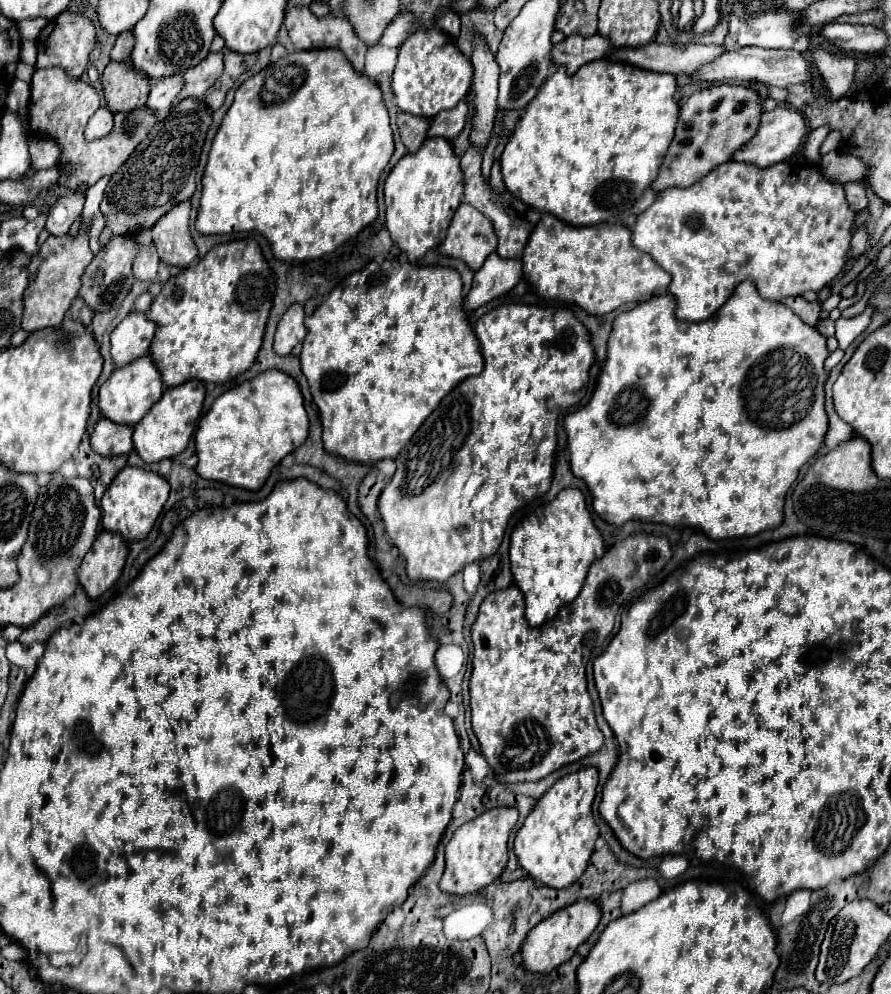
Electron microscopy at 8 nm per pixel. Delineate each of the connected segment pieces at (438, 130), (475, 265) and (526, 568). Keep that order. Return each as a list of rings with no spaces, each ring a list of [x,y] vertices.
[[[462,99],[454,109],[442,111],[438,117],[432,119],[428,137],[444,137],[444,139],[458,137],[458,133],[464,129],[466,115],[468,115],[468,103],[466,99]]]
[[[462,203],[454,213],[440,253],[462,259],[470,269],[478,271],[486,257],[496,251],[496,235],[492,223],[472,205]]]
[[[570,487],[562,489],[554,501],[540,505],[527,515],[510,535],[510,565],[514,583],[526,599],[526,621],[530,627],[540,627],[552,619],[564,603],[578,597],[588,567],[606,553],[604,539],[594,527],[586,509],[584,495]]]

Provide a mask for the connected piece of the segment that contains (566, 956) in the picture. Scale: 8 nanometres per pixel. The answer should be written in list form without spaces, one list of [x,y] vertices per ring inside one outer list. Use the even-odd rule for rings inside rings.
[[[586,899],[586,901],[578,901],[574,905],[564,907],[562,911],[550,915],[548,919],[544,919],[542,923],[538,923],[526,937],[524,945],[522,945],[522,959],[524,959],[524,967],[528,971],[536,971],[536,973],[548,973],[554,967],[566,963],[572,959],[572,955],[576,953],[576,949],[592,935],[592,931],[598,927],[602,919],[602,909],[594,899]]]

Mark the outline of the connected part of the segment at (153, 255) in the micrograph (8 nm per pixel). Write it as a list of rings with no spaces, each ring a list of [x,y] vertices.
[[[142,245],[142,253],[136,257],[132,273],[136,281],[154,281],[156,273],[158,273],[158,265],[160,265],[160,257],[154,249],[154,245]]]

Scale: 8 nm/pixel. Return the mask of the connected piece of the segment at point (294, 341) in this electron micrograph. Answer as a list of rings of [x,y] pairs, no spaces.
[[[294,303],[280,319],[278,329],[276,329],[276,339],[274,339],[274,351],[278,355],[288,355],[292,349],[304,341],[306,337],[306,327],[304,327],[304,305]]]

